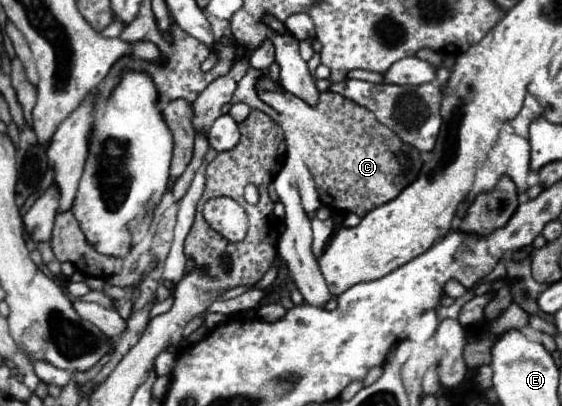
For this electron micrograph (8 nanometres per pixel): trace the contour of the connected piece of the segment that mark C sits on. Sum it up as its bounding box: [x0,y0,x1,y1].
[257,62,409,217]

